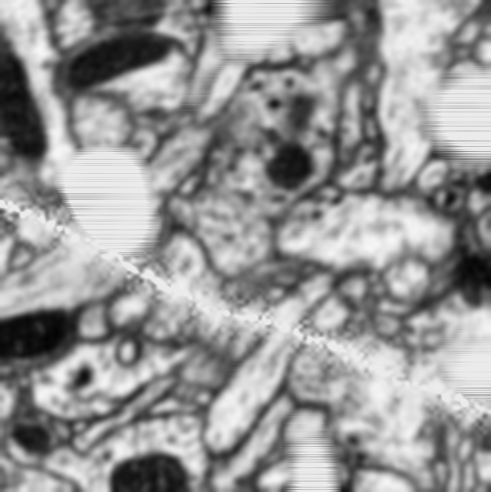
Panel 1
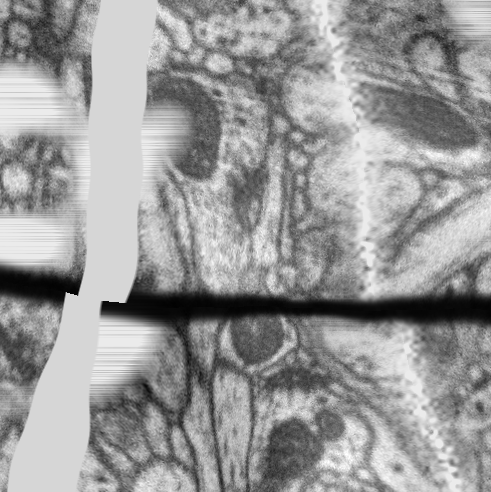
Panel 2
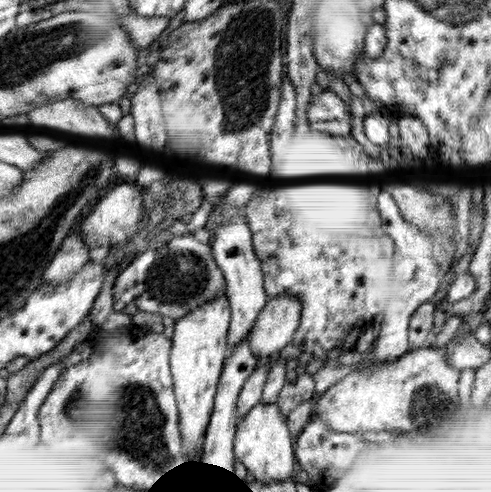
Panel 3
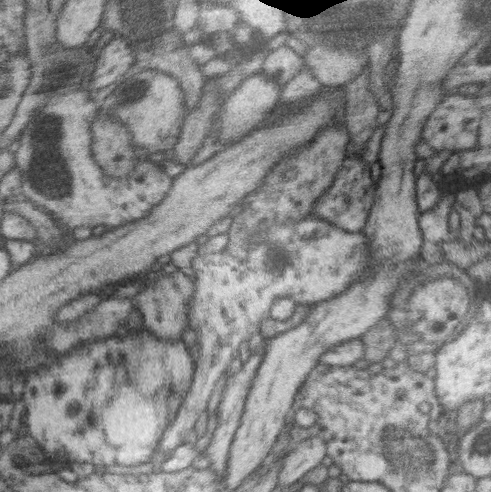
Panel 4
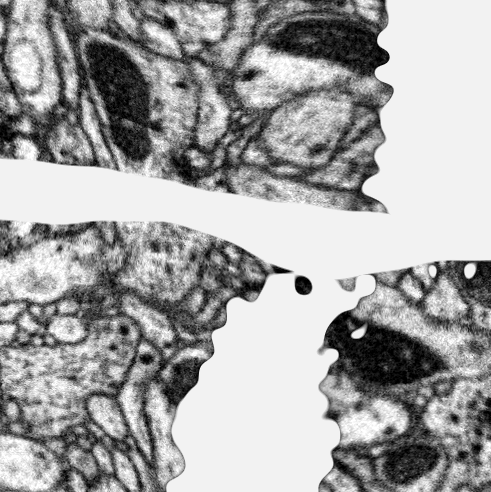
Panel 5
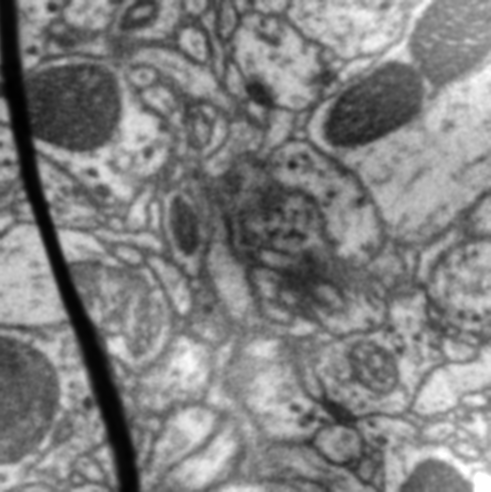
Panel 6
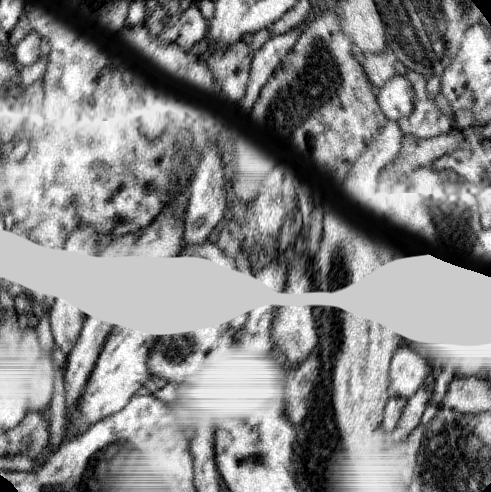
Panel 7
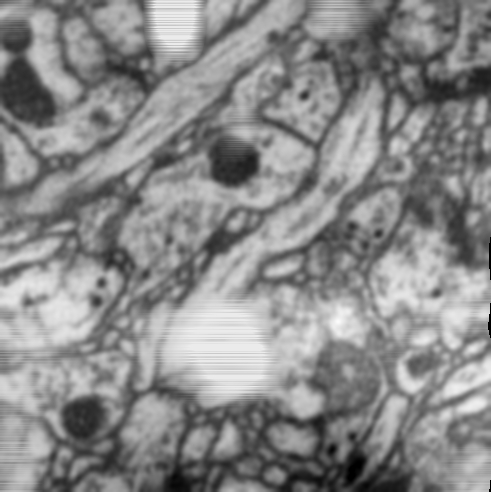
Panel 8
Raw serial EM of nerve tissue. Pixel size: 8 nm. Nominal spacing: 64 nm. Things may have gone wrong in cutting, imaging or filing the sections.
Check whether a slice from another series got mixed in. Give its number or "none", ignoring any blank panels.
6

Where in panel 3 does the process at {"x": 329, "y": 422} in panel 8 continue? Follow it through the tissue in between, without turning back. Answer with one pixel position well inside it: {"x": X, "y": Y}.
{"x": 344, "y": 281}

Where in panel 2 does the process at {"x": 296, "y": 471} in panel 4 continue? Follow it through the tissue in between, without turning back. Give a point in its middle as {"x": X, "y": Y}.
{"x": 162, "y": 362}

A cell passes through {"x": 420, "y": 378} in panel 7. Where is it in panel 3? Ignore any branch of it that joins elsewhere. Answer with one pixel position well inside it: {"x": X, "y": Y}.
{"x": 3, "y": 179}

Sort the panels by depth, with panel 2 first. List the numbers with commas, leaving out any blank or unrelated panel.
2, 3, 5, 7, 1, 4, 8

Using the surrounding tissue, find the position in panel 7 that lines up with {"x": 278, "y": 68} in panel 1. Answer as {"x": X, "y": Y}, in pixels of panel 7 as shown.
{"x": 366, "y": 81}

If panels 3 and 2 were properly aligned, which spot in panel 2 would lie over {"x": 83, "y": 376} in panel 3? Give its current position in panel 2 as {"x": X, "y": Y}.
{"x": 322, "y": 404}

